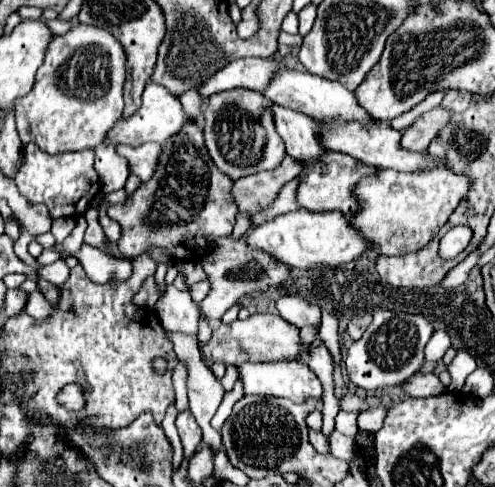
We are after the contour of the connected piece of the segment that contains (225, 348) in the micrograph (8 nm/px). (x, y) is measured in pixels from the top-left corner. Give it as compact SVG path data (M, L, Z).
M250 315L244 321L234 321L230 325L220 325L208 345L202 349L204 361L220 361L224 365L240 365L244 361L270 361L270 359L300 359L300 335L296 327L290 327L280 315Z

